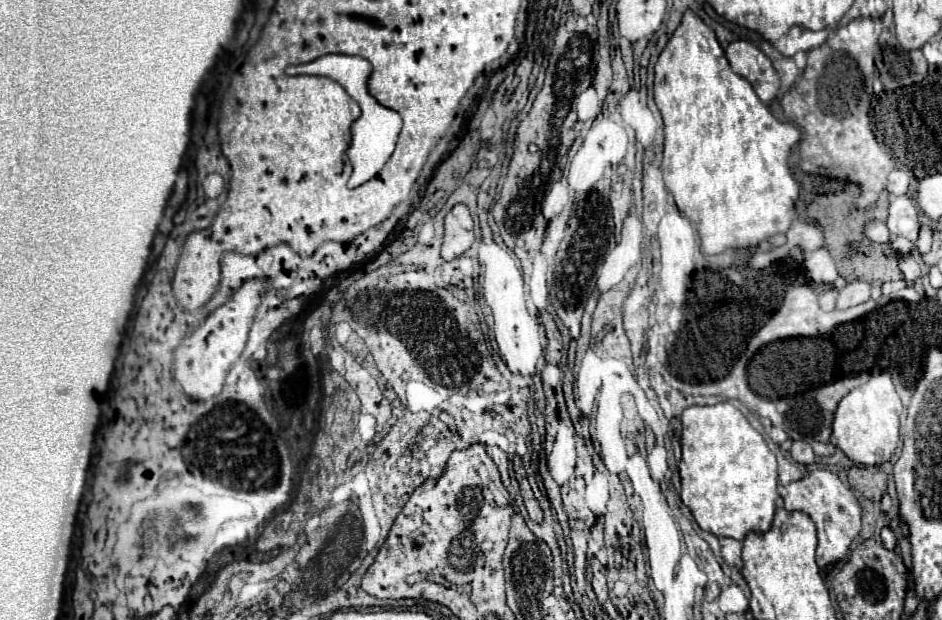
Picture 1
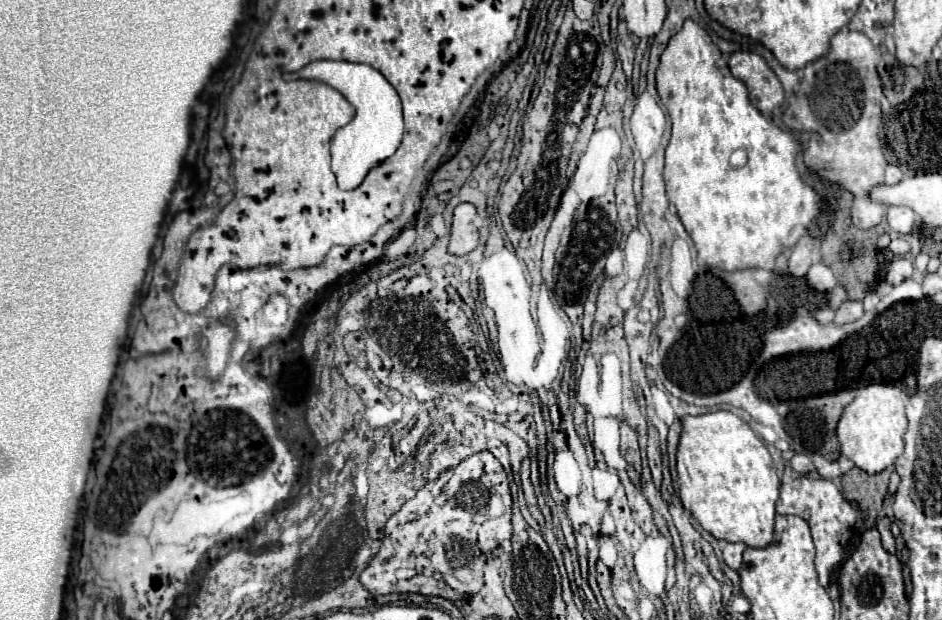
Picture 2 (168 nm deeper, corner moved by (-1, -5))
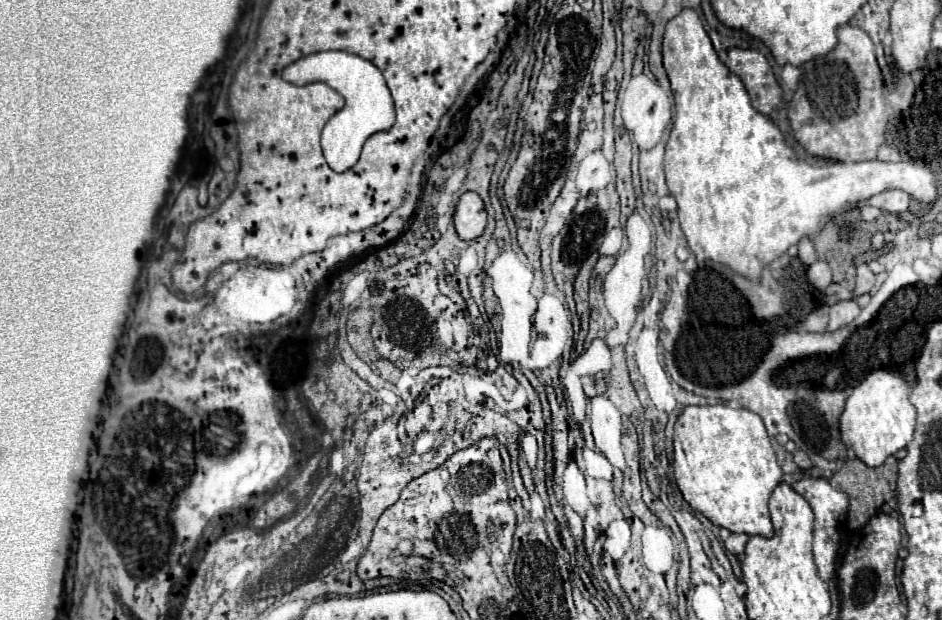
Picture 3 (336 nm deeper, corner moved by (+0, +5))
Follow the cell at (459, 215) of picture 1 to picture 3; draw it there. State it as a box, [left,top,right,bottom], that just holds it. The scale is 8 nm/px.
[454,192,486,240]

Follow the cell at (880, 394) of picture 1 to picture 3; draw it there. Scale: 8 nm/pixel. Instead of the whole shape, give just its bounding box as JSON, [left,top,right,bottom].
[840,370,916,468]

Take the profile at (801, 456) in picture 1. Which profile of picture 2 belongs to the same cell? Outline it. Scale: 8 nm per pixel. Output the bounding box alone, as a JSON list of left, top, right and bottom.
[791,454,815,474]

